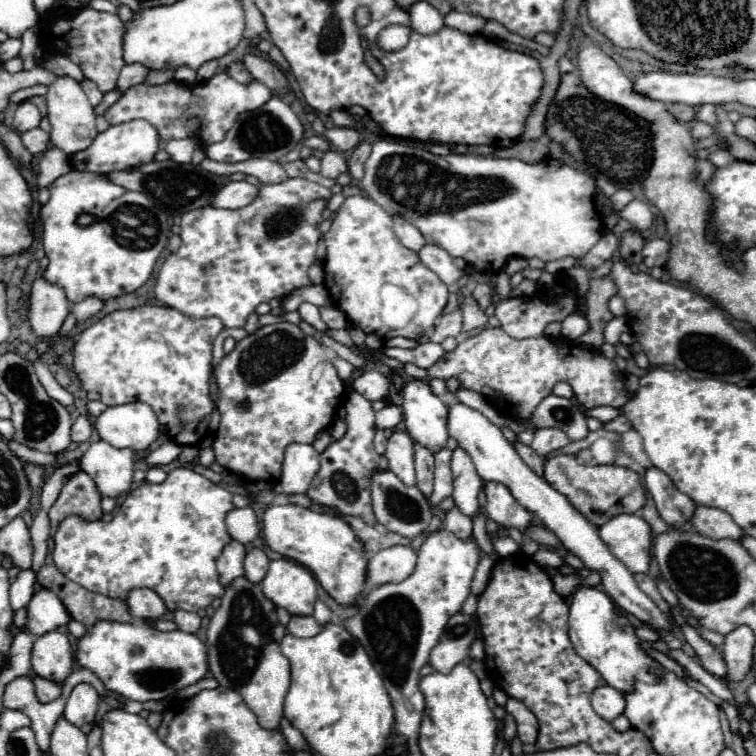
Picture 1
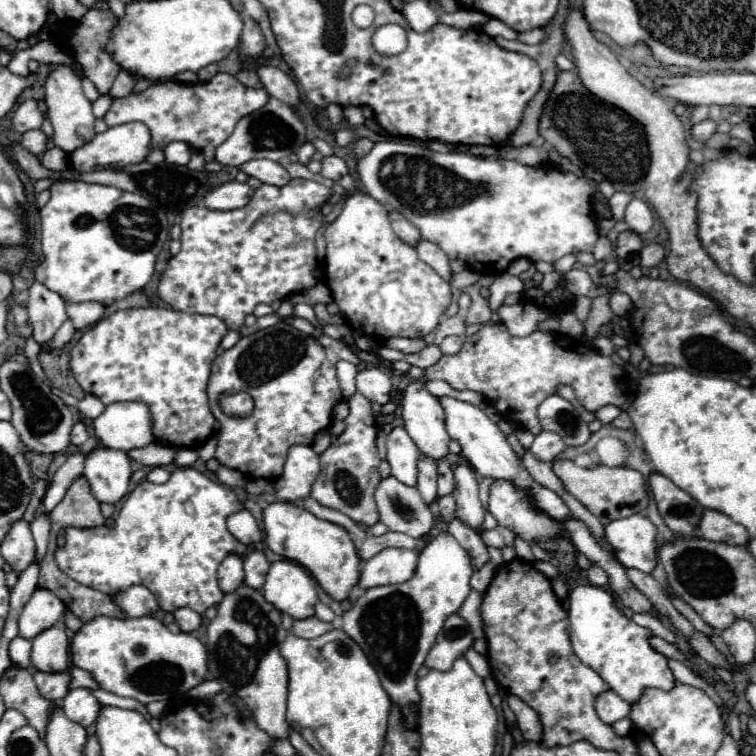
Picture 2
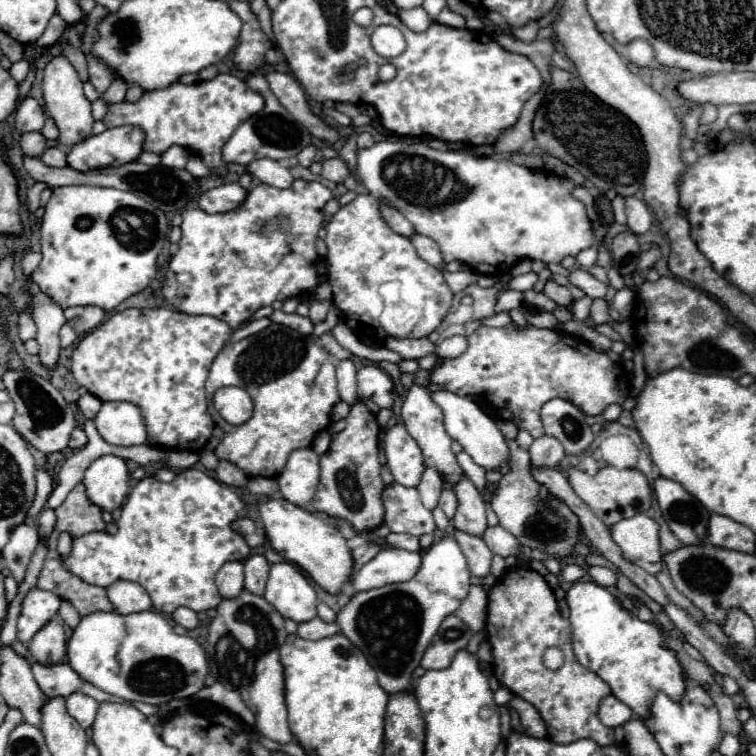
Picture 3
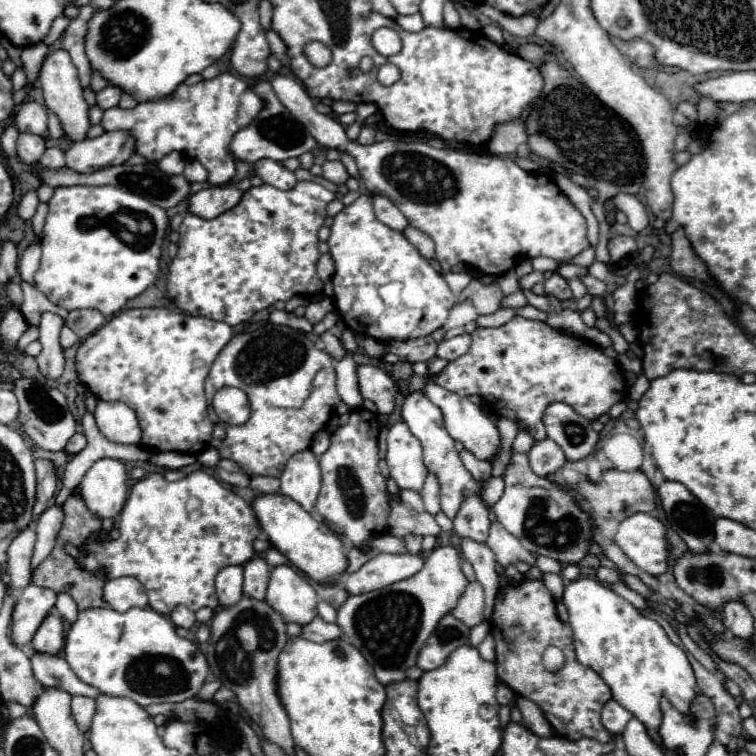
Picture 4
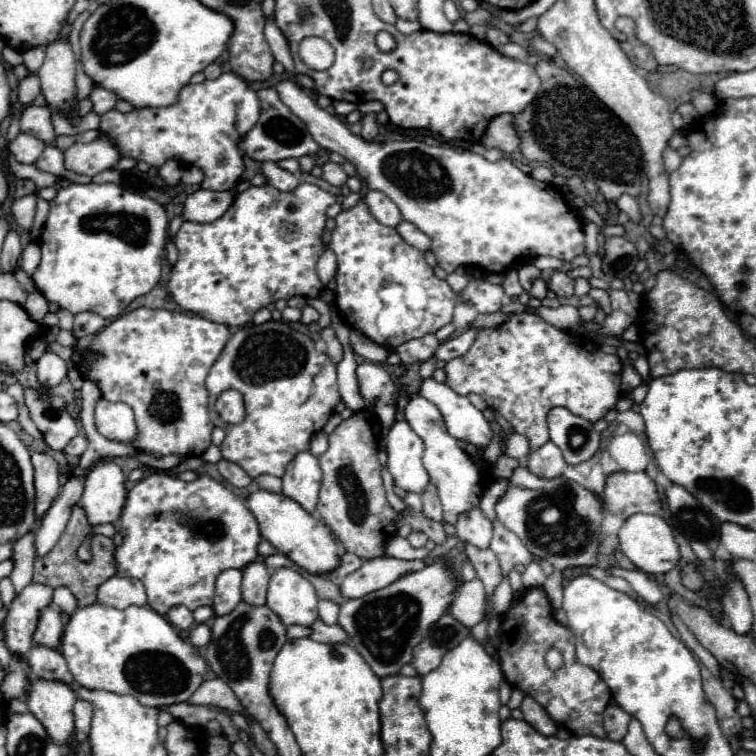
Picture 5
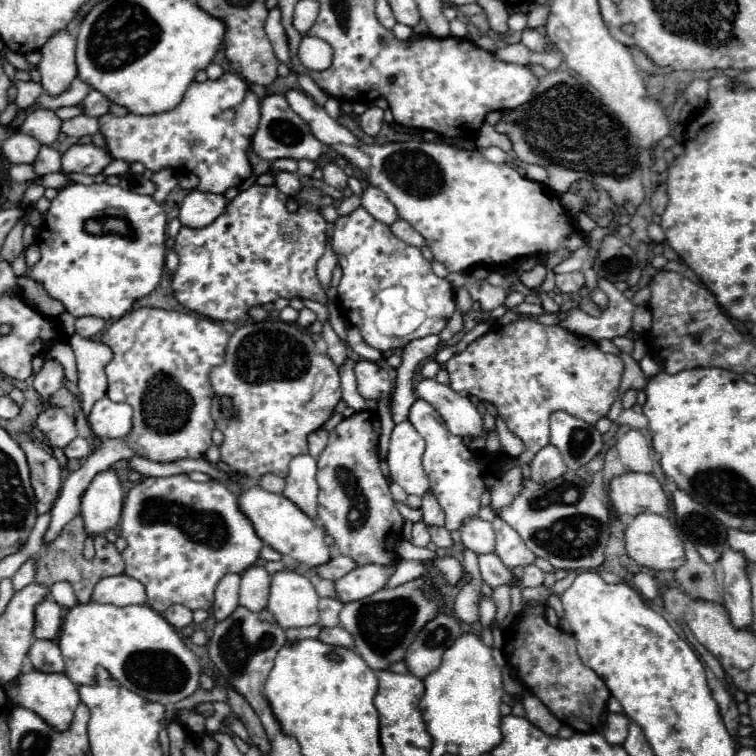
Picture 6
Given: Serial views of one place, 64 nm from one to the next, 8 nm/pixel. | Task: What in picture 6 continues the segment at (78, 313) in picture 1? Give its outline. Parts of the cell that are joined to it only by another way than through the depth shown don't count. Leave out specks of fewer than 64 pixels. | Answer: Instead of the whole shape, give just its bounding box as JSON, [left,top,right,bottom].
[76,316,106,338]

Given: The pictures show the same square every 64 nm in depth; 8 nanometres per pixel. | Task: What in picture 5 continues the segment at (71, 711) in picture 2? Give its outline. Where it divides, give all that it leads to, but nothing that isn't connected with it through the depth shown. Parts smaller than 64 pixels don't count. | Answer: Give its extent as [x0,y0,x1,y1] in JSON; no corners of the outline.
[74,700,92,742]

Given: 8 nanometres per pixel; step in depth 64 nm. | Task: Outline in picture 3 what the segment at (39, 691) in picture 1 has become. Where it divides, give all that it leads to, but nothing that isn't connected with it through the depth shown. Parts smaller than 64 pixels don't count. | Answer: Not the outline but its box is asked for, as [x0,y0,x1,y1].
[32,662,156,716]

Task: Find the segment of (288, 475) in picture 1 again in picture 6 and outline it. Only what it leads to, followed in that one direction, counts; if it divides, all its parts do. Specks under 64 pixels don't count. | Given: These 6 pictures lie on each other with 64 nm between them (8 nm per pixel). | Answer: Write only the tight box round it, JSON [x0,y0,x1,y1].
[284,454,318,518]

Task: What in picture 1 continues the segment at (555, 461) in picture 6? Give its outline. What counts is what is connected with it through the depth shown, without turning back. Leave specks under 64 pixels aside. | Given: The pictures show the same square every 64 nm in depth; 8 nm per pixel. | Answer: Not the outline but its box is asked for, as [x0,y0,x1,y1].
[532,428,570,456]

